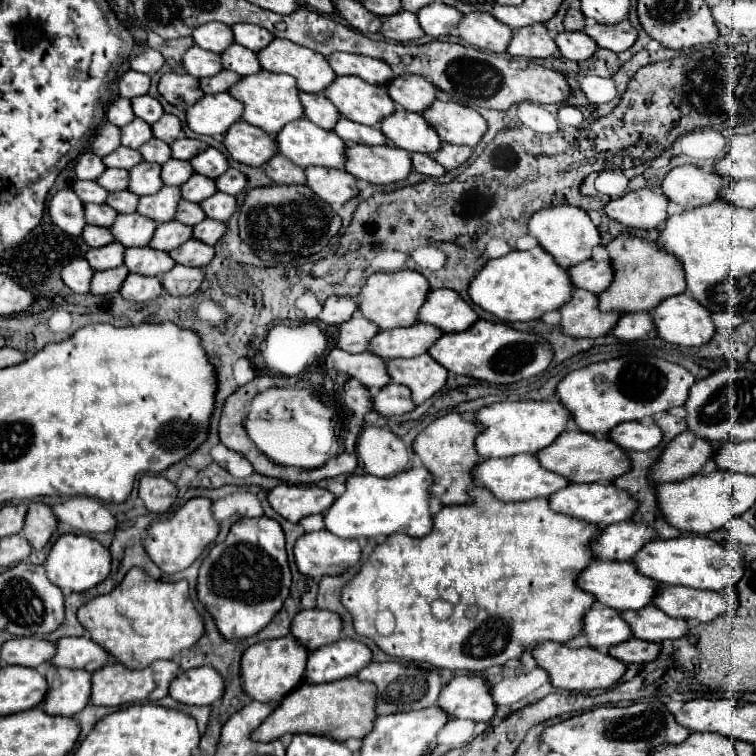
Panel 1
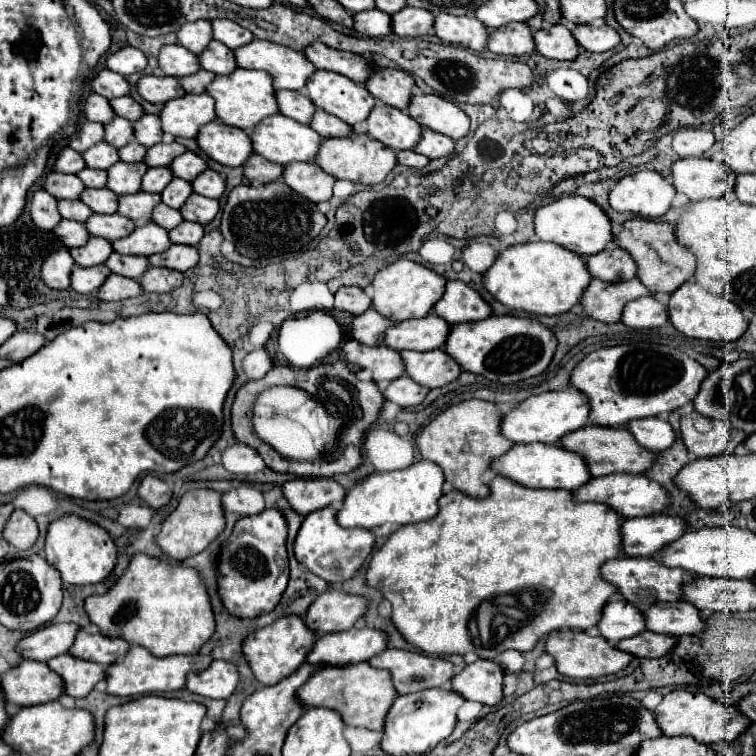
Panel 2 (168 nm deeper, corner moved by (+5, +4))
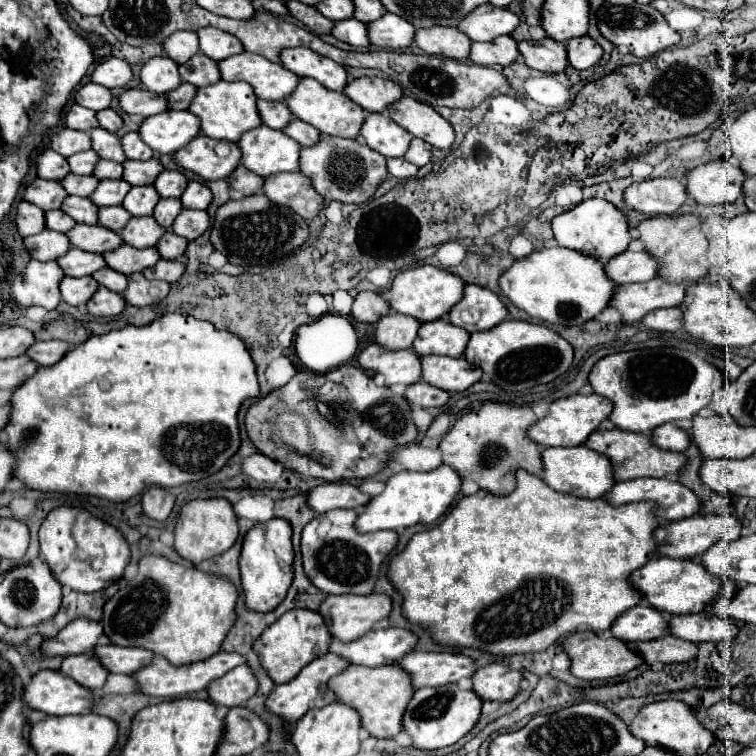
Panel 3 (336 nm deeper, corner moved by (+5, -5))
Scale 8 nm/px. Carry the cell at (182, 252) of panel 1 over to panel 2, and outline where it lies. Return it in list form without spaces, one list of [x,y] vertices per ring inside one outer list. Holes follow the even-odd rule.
[[[174,244],[166,252],[150,256],[150,266],[164,266],[178,272],[186,272],[196,264],[198,264],[198,250],[186,244]]]

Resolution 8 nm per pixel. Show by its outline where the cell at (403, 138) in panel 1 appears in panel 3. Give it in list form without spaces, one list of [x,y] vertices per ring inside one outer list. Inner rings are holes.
[[[368,113],[360,135],[364,137],[366,145],[380,155],[388,157],[404,157],[408,151],[408,143],[412,137],[402,131],[400,125],[396,125],[392,119],[388,119],[386,113]]]

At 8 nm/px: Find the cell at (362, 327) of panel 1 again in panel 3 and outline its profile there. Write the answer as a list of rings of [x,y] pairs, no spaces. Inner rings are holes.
[[[400,313],[386,315],[374,325],[376,343],[388,349],[410,349],[418,335],[418,327],[420,321],[408,315],[400,315]]]

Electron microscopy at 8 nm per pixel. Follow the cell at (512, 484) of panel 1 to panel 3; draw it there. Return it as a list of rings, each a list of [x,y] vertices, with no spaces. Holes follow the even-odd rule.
[[[578,445],[578,447],[546,447],[542,451],[542,461],[544,461],[544,471],[542,471],[540,477],[552,489],[562,491],[562,493],[572,493],[576,497],[596,499],[596,497],[602,497],[604,493],[608,493],[612,489],[612,485],[616,483],[610,459],[606,455],[602,455],[602,453],[596,453],[596,451],[588,449],[586,445]]]

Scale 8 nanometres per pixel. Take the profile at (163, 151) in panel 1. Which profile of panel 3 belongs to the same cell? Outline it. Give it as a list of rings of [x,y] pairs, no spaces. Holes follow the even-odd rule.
[[[100,159],[100,161],[96,163],[92,175],[94,175],[96,179],[100,179],[100,181],[104,181],[104,179],[120,179],[120,177],[122,177],[122,165]]]

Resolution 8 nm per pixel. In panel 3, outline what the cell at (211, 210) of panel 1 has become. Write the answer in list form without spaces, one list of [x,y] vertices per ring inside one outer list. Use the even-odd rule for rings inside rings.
[[[182,209],[172,225],[172,231],[188,241],[198,239],[206,229],[208,229],[208,213],[206,211]]]

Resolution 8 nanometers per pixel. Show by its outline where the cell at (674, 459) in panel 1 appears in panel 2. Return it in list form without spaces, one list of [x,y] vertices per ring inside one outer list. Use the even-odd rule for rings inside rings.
[[[692,412],[688,418],[682,418],[680,434],[682,442],[688,452],[692,452],[696,458],[710,458],[718,454],[732,454],[738,444],[744,442],[746,434],[740,434],[740,430],[732,430],[728,422],[714,422],[712,428],[706,432],[700,432],[696,428],[698,414]]]

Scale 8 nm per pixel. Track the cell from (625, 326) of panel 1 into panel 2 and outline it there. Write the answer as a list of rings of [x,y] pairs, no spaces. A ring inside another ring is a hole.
[[[652,296],[636,298],[636,300],[632,300],[632,302],[628,302],[624,306],[620,322],[626,324],[628,328],[634,328],[634,330],[646,330],[646,328],[664,326],[668,322],[666,306],[660,304]]]

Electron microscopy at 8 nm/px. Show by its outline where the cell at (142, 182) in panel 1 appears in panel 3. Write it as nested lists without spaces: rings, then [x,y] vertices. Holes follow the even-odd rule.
[[[106,179],[100,181],[98,187],[94,189],[94,193],[90,195],[92,203],[96,203],[98,207],[108,207],[108,205],[122,205],[124,195],[130,191],[128,183],[124,183],[122,179],[114,181],[114,179]]]

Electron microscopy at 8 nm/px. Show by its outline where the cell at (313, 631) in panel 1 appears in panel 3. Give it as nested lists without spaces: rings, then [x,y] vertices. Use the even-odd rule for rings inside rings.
[[[328,595],[320,605],[320,613],[328,623],[330,633],[344,641],[356,641],[364,637],[374,623],[386,619],[392,611],[392,599],[388,595]]]

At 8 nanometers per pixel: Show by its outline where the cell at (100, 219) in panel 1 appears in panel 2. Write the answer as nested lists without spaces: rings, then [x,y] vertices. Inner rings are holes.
[[[60,200],[58,206],[60,206],[62,218],[68,218],[68,220],[86,222],[92,216],[92,210],[84,202],[80,202],[80,200],[76,200],[76,202],[72,202],[72,200]]]

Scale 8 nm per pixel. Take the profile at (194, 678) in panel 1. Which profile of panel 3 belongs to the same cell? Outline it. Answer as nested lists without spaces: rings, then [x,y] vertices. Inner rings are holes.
[[[238,665],[224,677],[212,681],[208,693],[216,705],[232,709],[236,705],[246,705],[246,701],[256,693],[256,689],[258,681],[254,671],[248,665]]]

